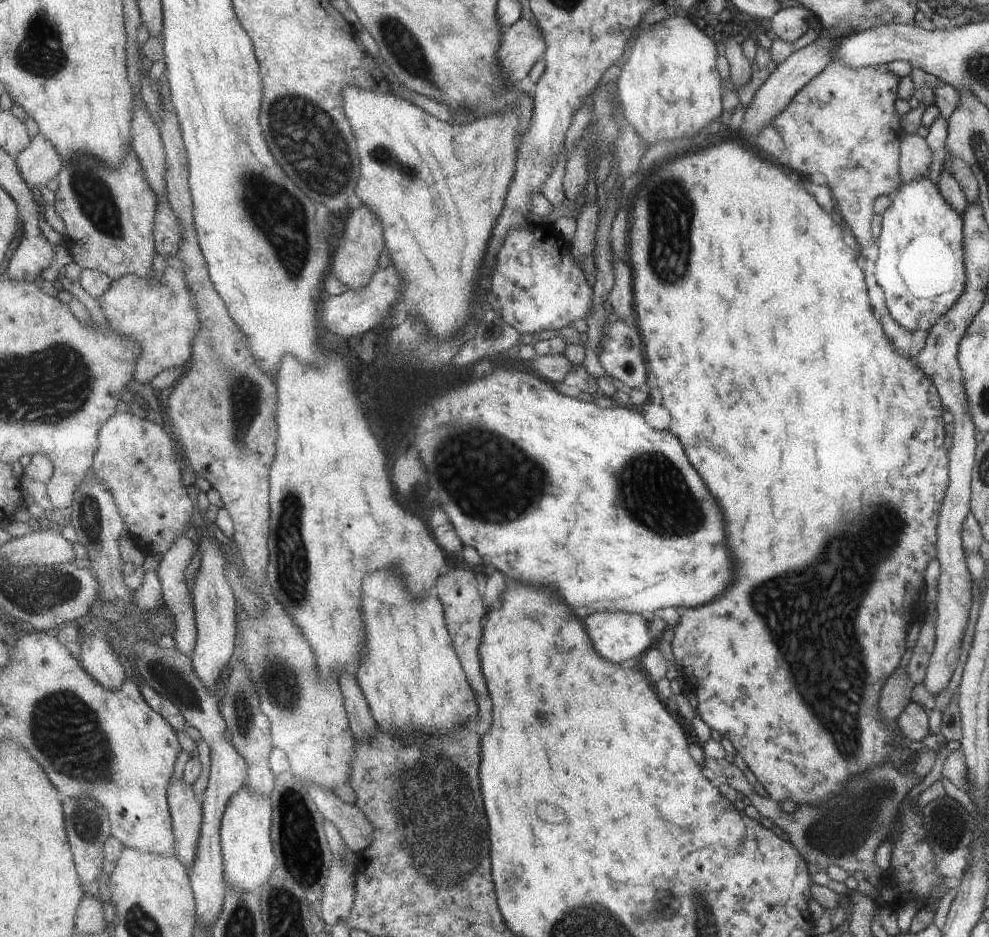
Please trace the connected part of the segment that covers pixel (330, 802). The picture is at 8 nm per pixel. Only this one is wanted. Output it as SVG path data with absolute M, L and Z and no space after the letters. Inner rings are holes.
M303 784L310 790L325 818L336 826L351 851L361 854L373 844L372 822L356 804L346 803L339 795L324 787Z

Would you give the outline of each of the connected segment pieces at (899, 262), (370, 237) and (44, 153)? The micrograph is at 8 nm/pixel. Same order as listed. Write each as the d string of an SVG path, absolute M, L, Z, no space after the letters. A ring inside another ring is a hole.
M930 176L901 183L889 198L891 204L881 215L881 231L876 239L875 282L881 288L889 316L903 330L927 333L964 291L966 278L961 242L962 218L941 198L935 178Z
M355 202L352 213L346 222L346 235L341 248L336 250L332 272L349 288L360 289L368 284L379 270L381 252L387 249L383 221L365 204Z
M40 132L31 146L19 154L16 163L31 190L45 189L47 182L57 178L64 167L54 146Z

